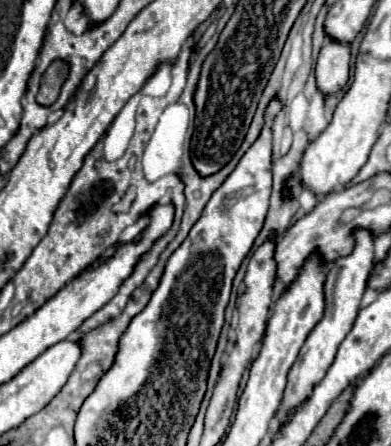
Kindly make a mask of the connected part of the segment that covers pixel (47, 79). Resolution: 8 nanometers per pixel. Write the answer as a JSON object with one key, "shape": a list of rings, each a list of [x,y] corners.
{"shape":[[[55,59],[47,67],[47,71],[43,73],[43,77],[41,77],[41,87],[39,87],[39,93],[37,93],[37,103],[41,103],[41,105],[55,103],[57,97],[59,97],[61,85],[63,85],[63,81],[65,81],[67,75],[69,75],[67,61]]]}

